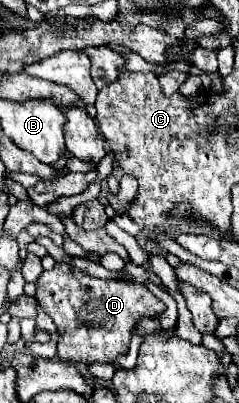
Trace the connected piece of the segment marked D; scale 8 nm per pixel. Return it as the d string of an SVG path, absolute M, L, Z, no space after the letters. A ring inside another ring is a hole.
M57 263L51 271L43 271L37 281L37 301L43 311L53 319L57 331L61 331L61 339L57 343L57 357L67 363L83 363L89 365L93 361L115 361L117 355L125 355L129 349L131 329L141 317L155 317L165 309L165 303L157 299L145 285L119 281L119 279L97 279L89 277L67 263Z

